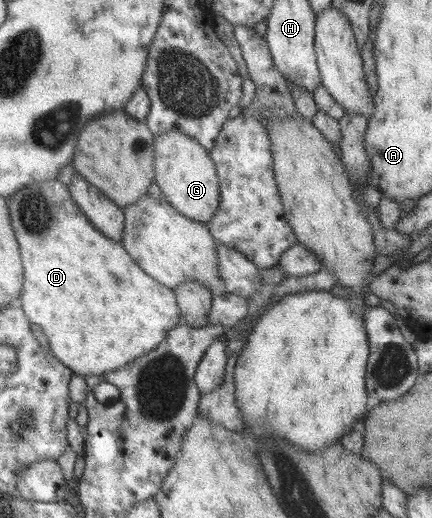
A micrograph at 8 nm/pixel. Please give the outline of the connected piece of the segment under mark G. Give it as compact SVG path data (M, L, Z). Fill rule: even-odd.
M170 129L154 137L153 170L153 182L166 201L184 217L207 224L220 201L219 181L209 152L180 129Z

